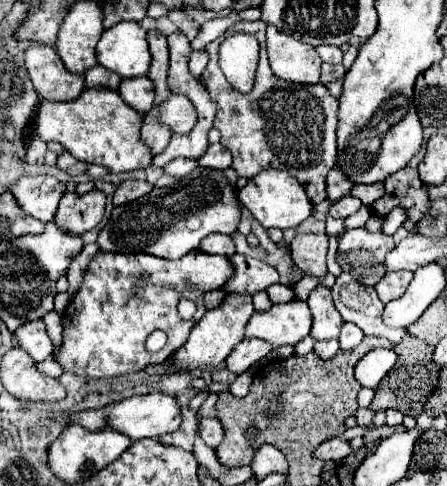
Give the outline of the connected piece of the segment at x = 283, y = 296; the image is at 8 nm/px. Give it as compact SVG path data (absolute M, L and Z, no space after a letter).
M272 284L266 288L268 298L272 300L272 304L282 304L282 302L290 302L294 300L294 290L290 286L282 286L282 284Z

